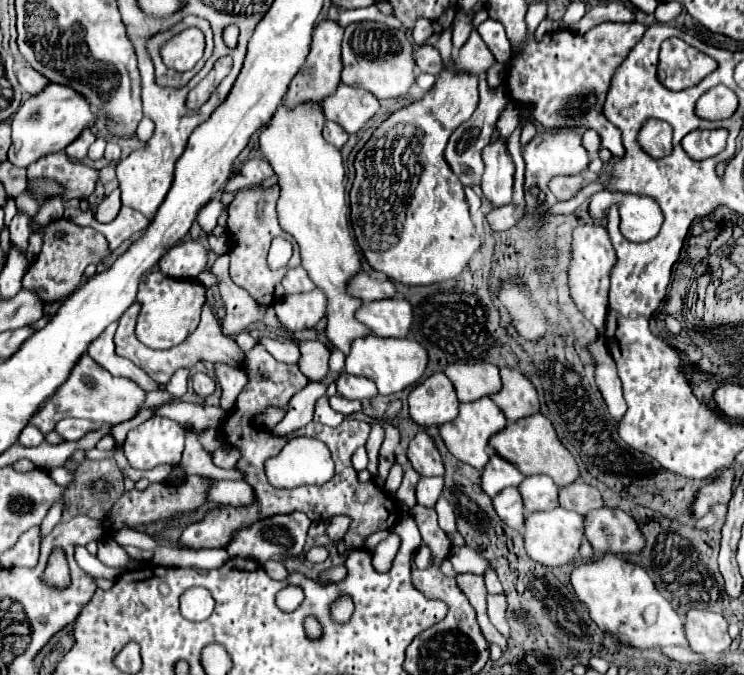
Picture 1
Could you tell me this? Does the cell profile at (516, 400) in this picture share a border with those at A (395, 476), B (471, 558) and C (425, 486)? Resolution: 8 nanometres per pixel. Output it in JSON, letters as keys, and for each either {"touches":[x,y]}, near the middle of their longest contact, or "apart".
{"A":"apart","B":"apart","C":"apart"}

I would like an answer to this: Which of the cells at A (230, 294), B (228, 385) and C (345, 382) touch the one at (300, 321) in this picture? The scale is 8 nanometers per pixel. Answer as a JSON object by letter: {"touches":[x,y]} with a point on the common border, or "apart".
{"A":{"touches":[280,321]},"B":"apart","C":"apart"}

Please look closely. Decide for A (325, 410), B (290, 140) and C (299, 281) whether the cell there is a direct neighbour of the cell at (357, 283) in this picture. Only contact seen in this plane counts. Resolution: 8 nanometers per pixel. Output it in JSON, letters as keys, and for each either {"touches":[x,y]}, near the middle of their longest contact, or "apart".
{"A":"apart","B":{"touches":[348,292]},"C":"apart"}

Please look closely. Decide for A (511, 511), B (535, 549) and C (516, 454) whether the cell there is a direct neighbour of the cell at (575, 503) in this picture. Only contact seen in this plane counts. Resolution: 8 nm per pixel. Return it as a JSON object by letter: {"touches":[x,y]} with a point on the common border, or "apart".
{"A":"apart","B":{"touches":[572,510]},"C":{"touches":[570,483]}}

